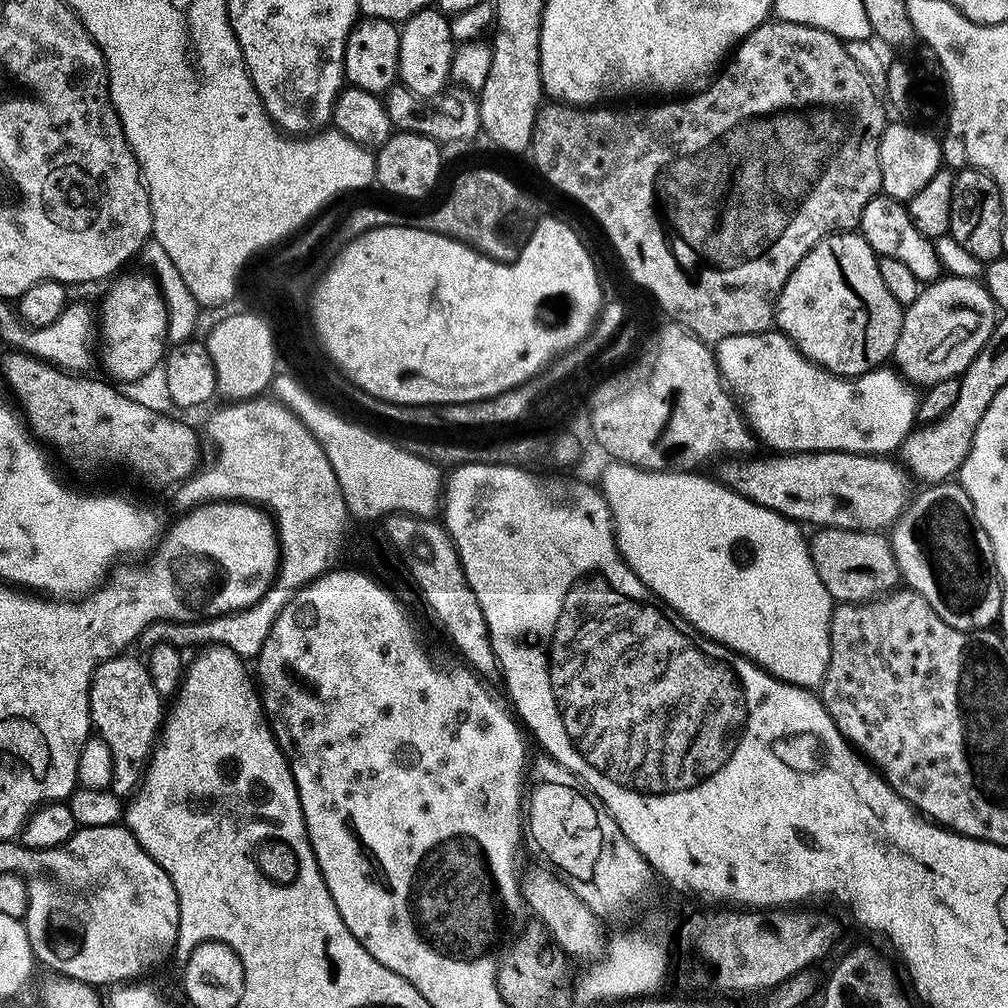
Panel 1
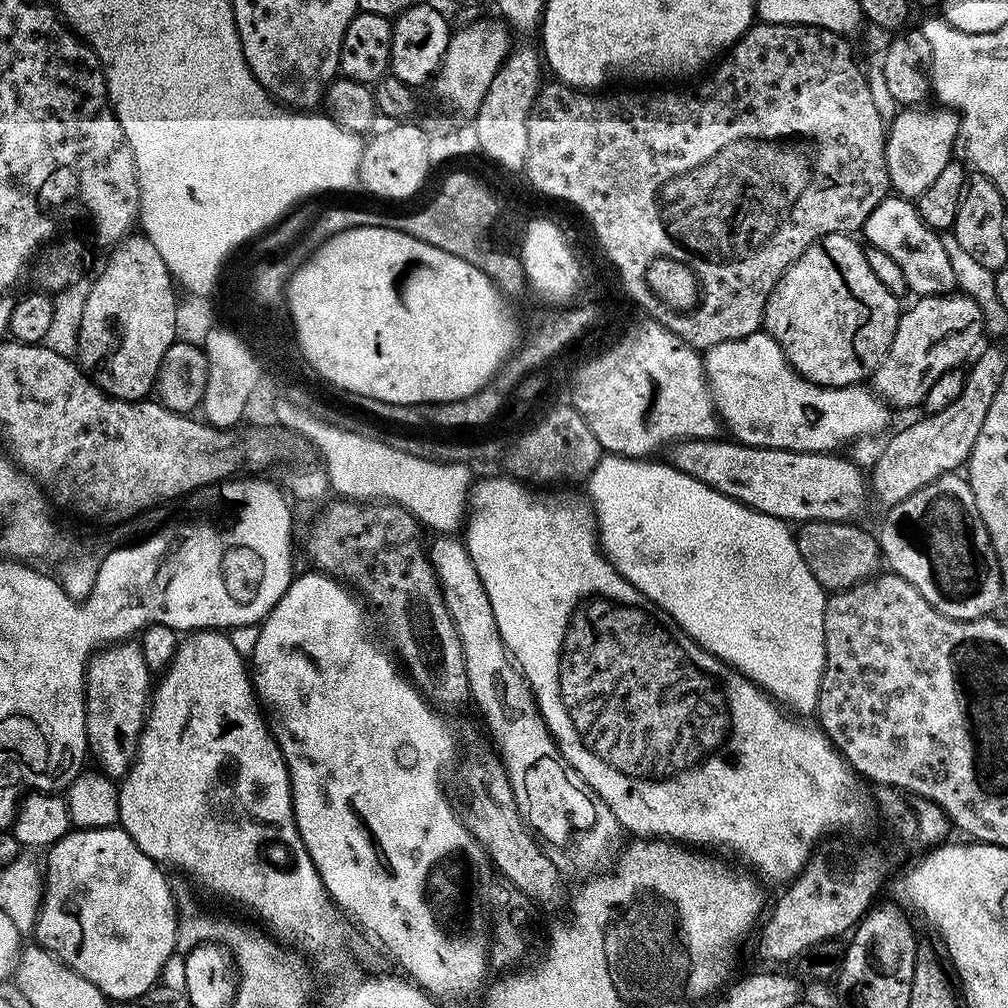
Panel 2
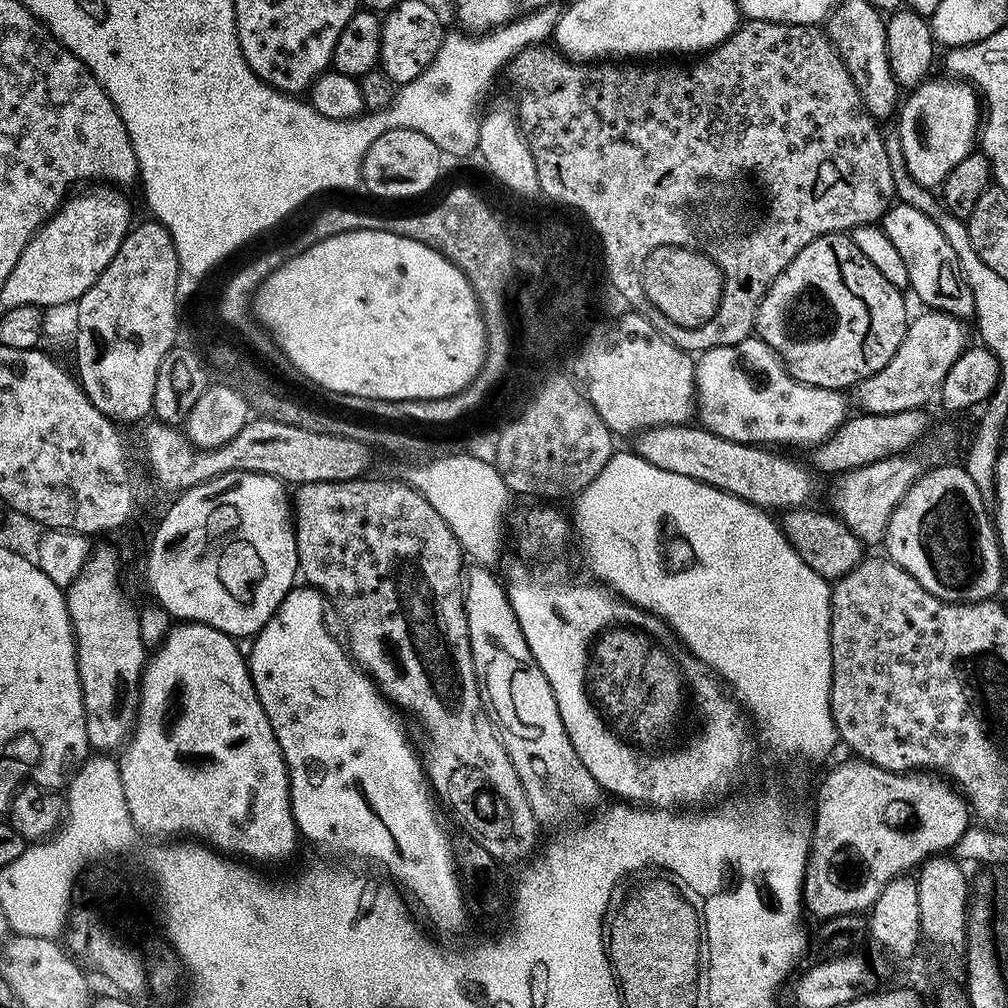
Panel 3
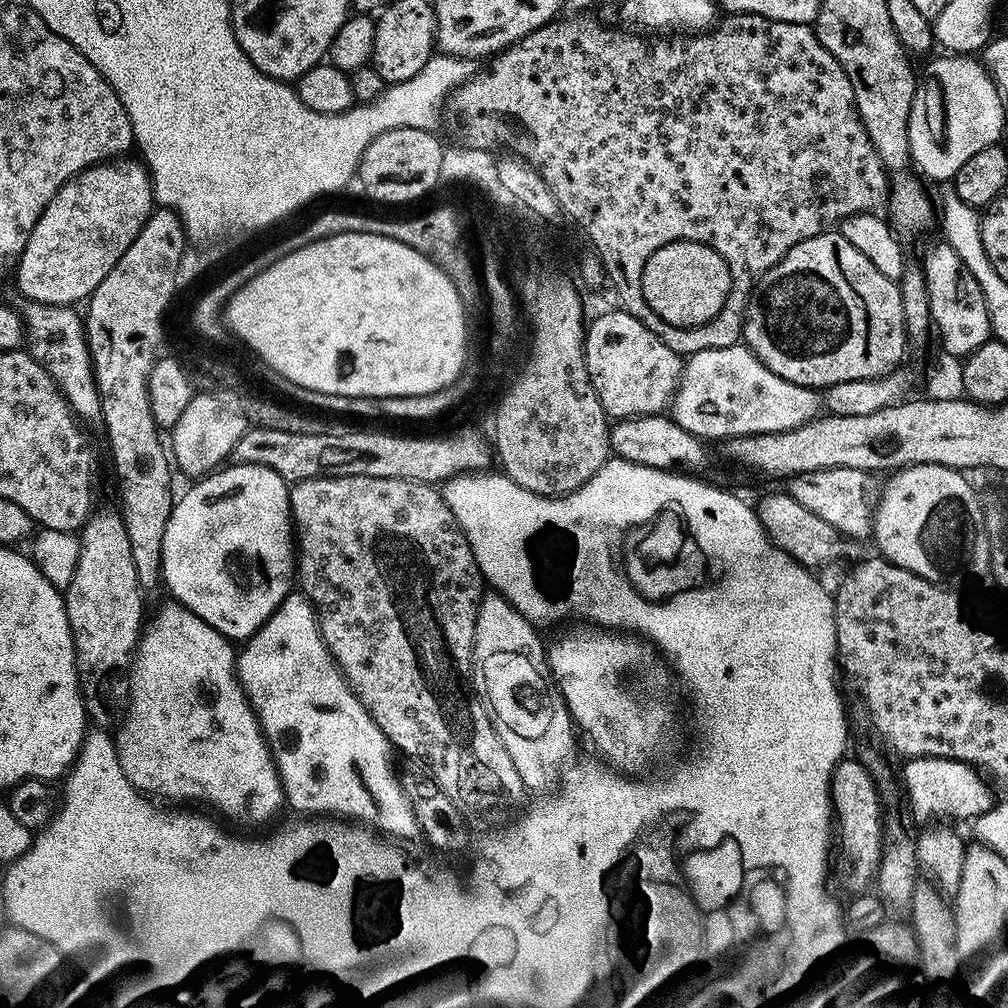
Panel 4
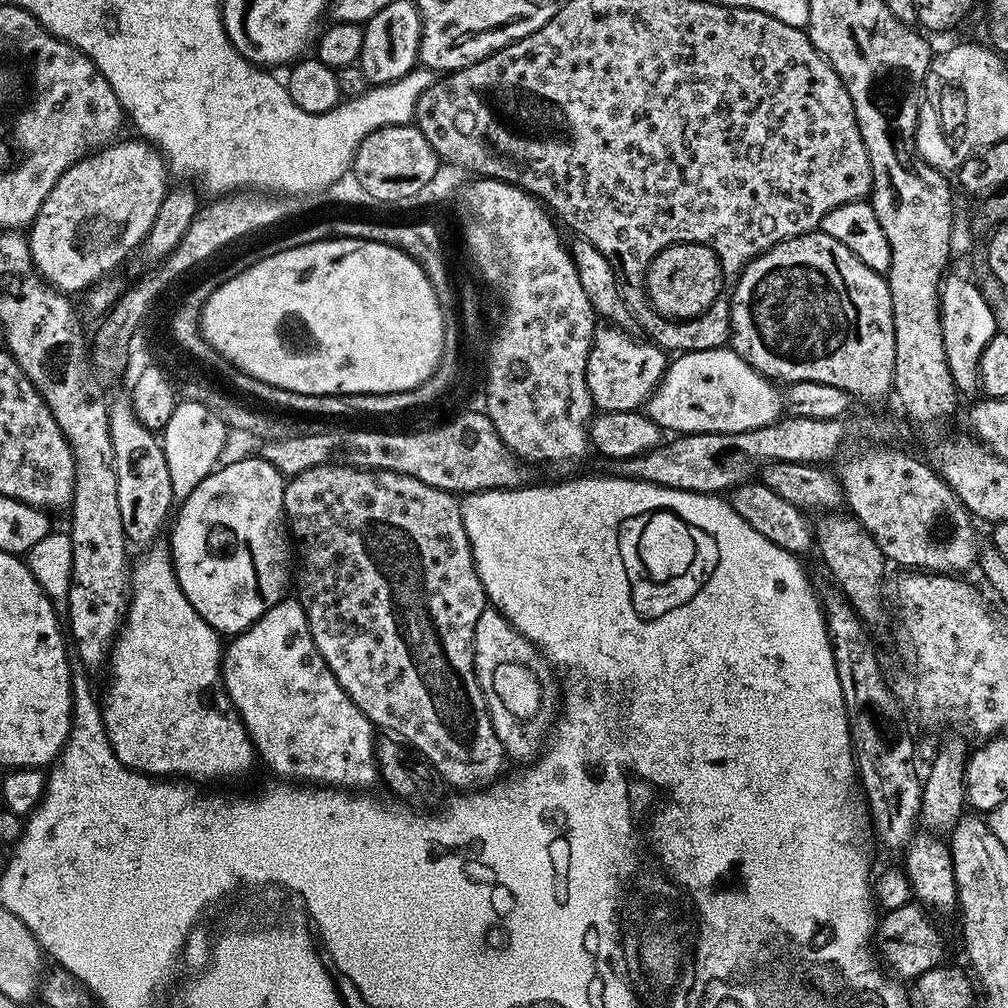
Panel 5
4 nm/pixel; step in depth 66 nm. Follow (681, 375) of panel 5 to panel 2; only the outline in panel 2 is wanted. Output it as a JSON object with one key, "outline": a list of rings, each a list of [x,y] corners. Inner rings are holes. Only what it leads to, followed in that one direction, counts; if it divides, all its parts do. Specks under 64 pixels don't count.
{"outline":[[[761,330],[750,334],[746,338],[738,338],[730,342],[718,342],[718,346],[707,349],[704,356],[704,369],[708,374],[708,382],[712,390],[712,400],[716,404],[717,413],[725,429],[729,428],[731,435],[741,444],[749,444],[751,448],[785,448],[795,452],[832,452],[840,450],[843,444],[848,444],[851,440],[860,440],[863,436],[876,436],[879,432],[889,431],[888,423],[892,420],[893,409],[875,391],[872,392],[868,386],[853,386],[851,388],[822,388],[820,385],[810,382],[805,376],[801,376],[792,363],[786,359],[784,352],[774,342],[774,338],[767,332]]]}

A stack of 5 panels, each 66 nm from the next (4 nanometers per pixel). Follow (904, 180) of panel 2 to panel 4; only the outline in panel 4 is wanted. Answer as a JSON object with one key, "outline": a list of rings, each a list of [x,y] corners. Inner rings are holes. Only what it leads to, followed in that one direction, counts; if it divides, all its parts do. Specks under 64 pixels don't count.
{"outline":[[[968,54],[942,55],[930,61],[924,72],[922,68],[922,79],[908,118],[912,164],[925,181],[951,181],[960,167],[978,154],[978,150],[986,150],[997,143],[1004,132],[1006,102],[1000,97],[988,69]]]}

